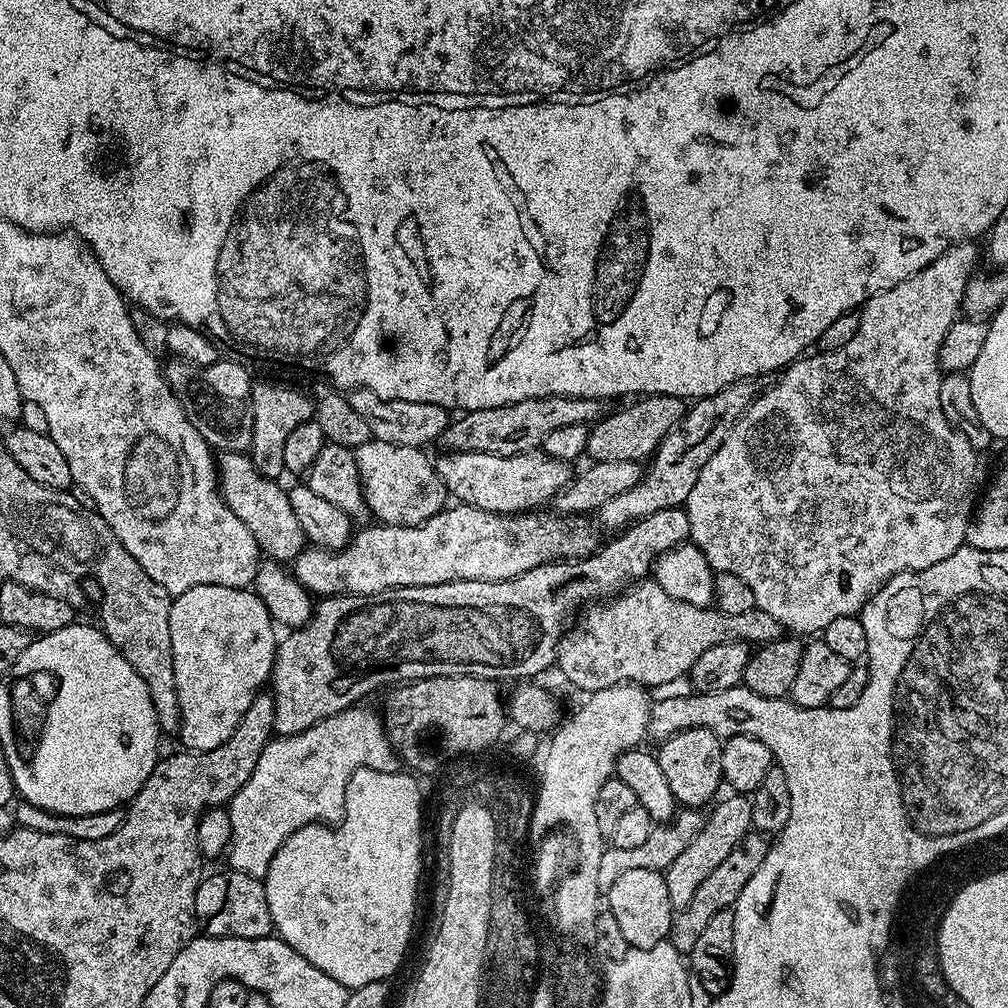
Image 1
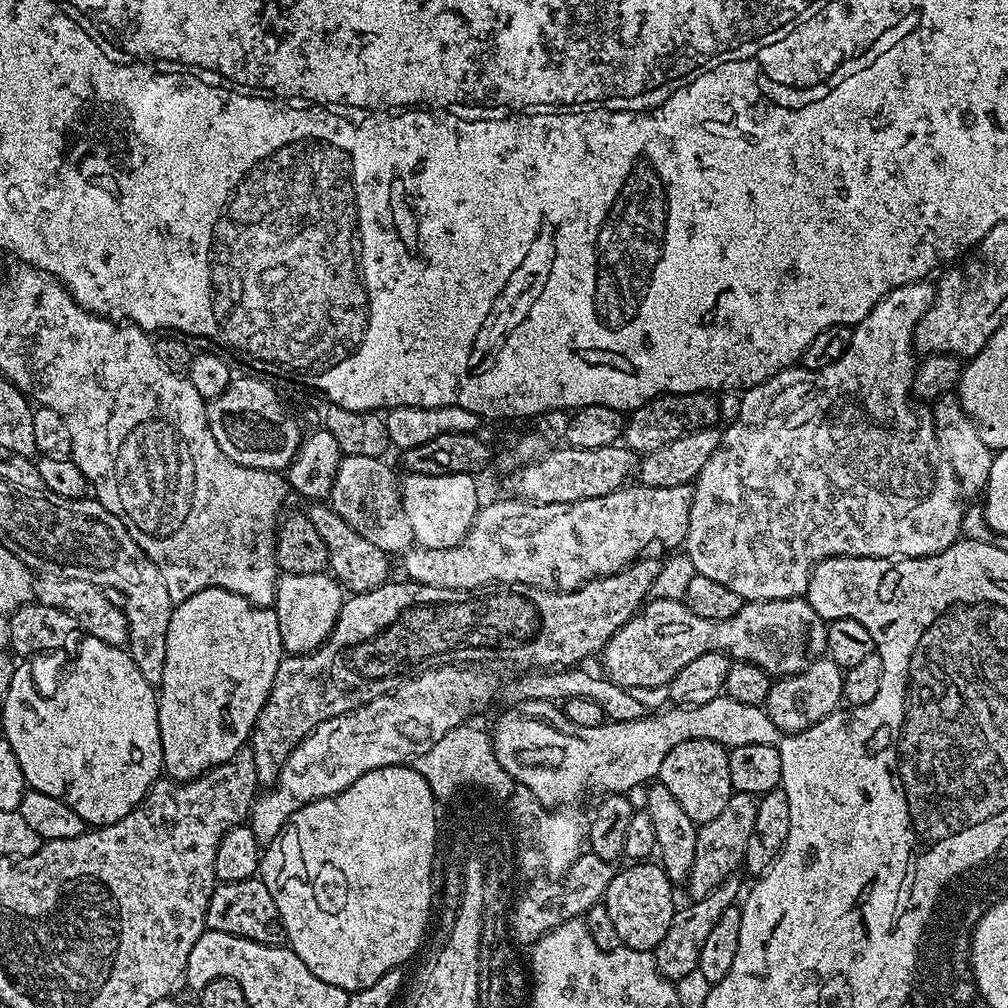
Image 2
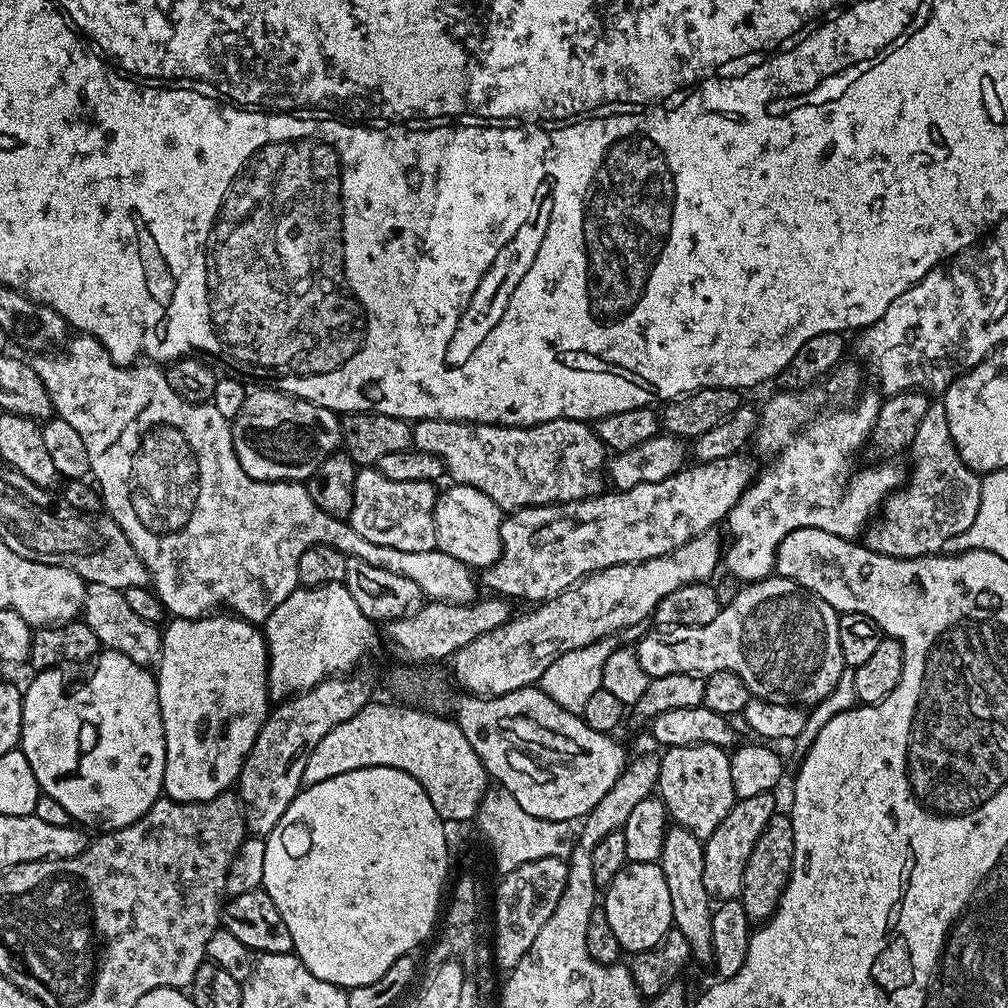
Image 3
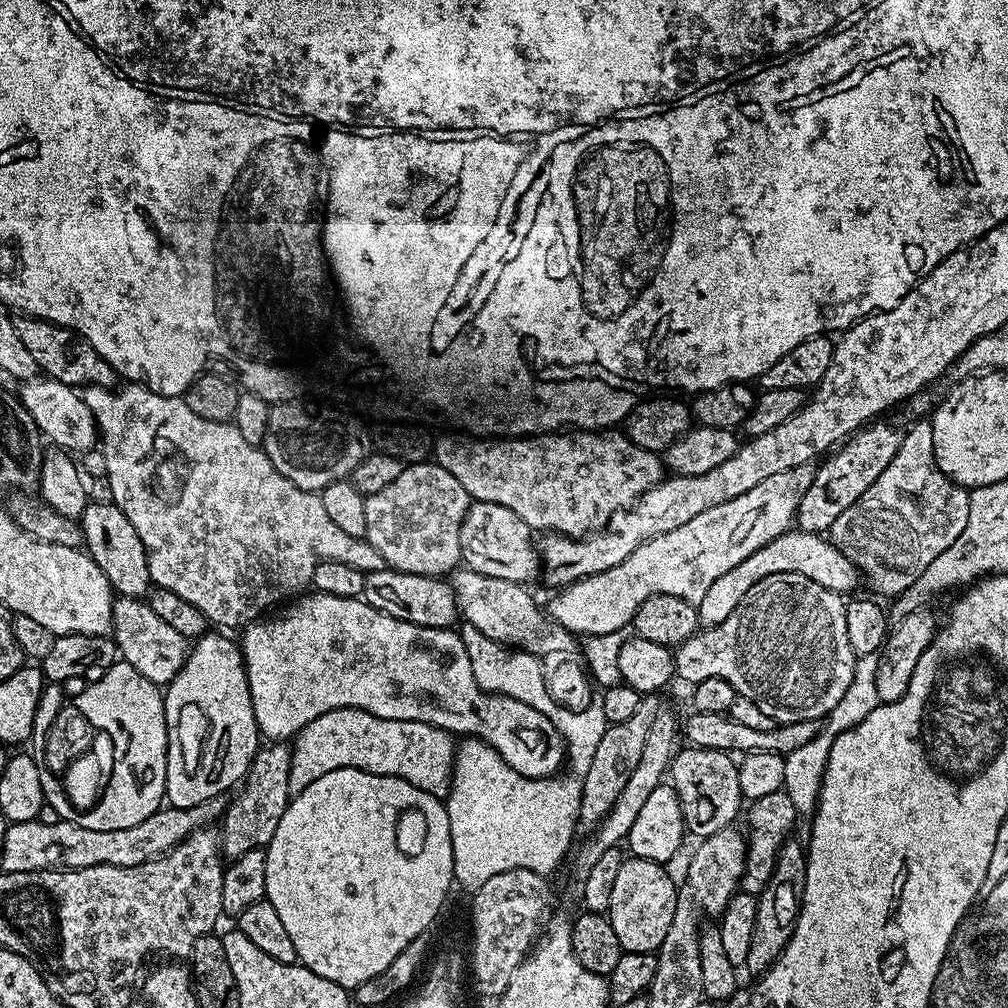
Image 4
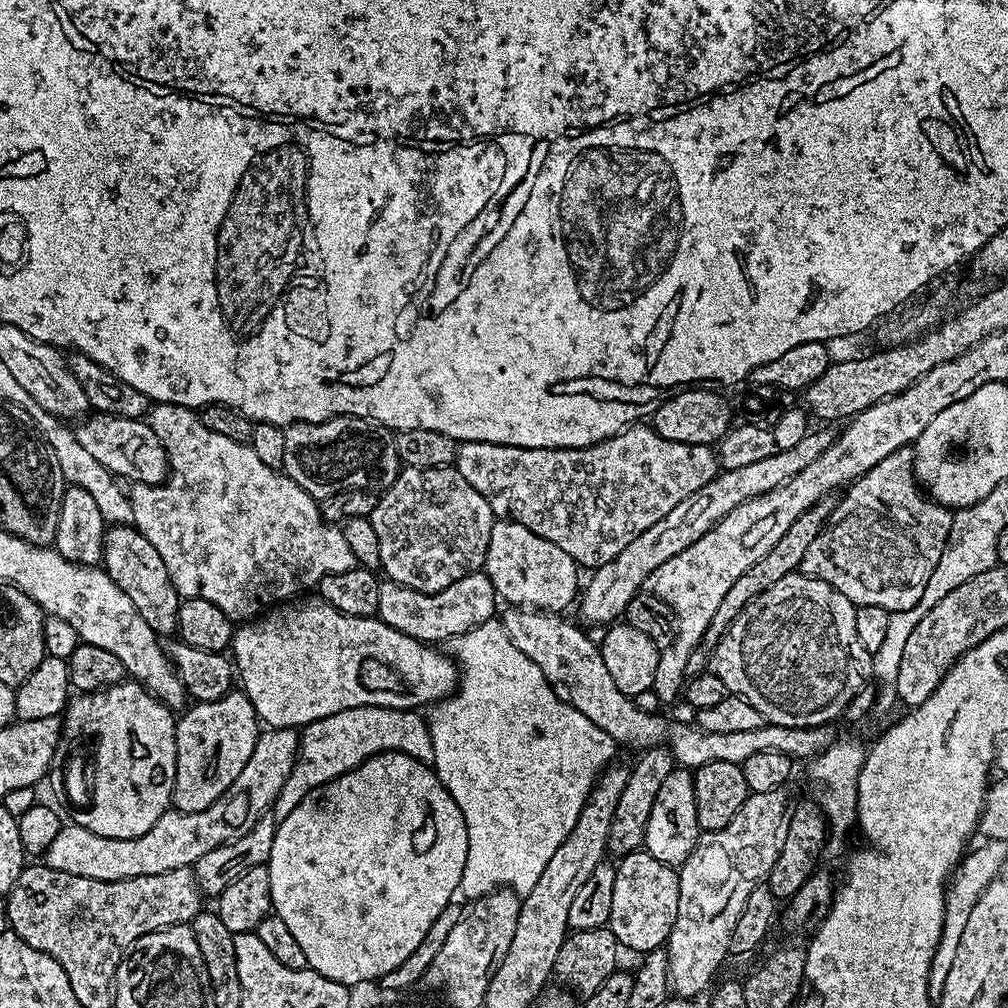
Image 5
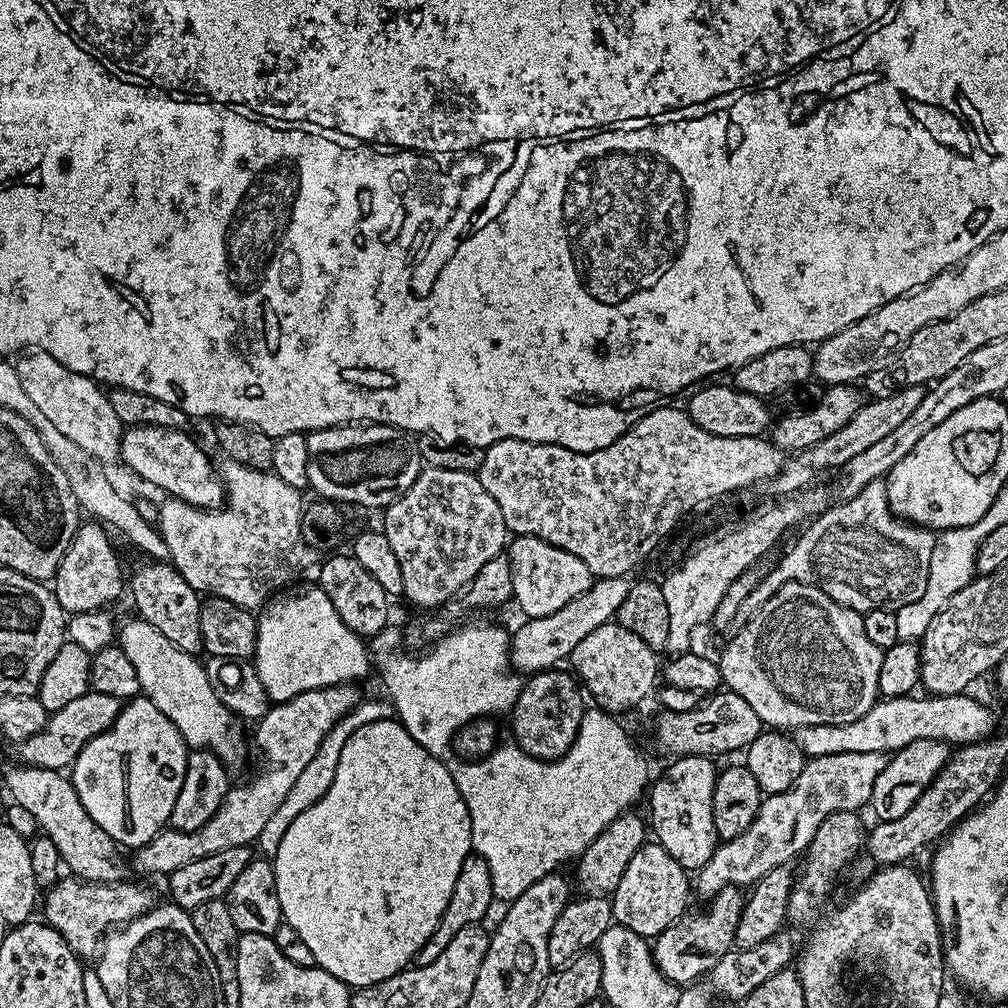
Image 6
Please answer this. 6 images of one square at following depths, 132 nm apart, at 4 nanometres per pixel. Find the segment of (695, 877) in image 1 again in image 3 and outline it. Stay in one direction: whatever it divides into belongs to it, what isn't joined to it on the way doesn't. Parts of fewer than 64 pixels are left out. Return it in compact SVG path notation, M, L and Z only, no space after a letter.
M767 792L737 800L730 814L726 814L722 822L718 822L718 830L714 830L714 834L710 834L704 841L706 867L702 878L706 885L706 894L712 897L713 901L723 902L739 897L742 878L746 874L746 862L750 862L750 850L754 850L754 842L758 842L758 834L766 830L766 822L770 822L770 818L777 815L778 808L774 797L772 792Z

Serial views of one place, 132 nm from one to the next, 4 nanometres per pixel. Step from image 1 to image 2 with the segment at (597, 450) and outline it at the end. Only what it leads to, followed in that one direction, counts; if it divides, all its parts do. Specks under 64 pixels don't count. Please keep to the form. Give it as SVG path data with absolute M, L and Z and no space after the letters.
M670 392L663 396L655 396L640 408L633 408L627 413L624 422L623 447L634 453L643 454L658 450L658 446L666 446L666 442L674 442L674 438L682 438L694 430L711 428L719 425L720 404L711 392Z

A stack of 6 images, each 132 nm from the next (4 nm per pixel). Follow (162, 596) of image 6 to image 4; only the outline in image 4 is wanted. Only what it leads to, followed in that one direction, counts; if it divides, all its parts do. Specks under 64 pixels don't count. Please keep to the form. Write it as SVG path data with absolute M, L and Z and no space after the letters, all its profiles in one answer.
M89 502L78 523L82 529L83 547L98 566L98 570L106 574L113 593L137 598L147 597L153 587L148 559L142 546L142 538L138 538L138 530L130 526L130 518L126 518L126 514L122 514L122 510L118 510L118 506L114 503Z

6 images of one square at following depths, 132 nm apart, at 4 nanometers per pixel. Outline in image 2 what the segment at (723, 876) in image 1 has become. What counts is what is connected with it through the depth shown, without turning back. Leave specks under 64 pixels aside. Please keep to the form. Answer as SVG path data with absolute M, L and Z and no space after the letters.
M734 874L730 878L726 878L726 882L722 882L722 886L714 886L714 890L710 890L710 894L706 894L706 898L698 898L685 903L685 908L684 905L677 907L668 922L666 934L654 946L656 969L673 982L681 982L680 980L686 979L691 972L693 975L698 969L698 954L702 954L702 946L710 935L710 929L714 926L714 922L718 922L718 918L722 918L722 914L726 914L728 908L737 903L738 897L741 895L739 892L739 875Z

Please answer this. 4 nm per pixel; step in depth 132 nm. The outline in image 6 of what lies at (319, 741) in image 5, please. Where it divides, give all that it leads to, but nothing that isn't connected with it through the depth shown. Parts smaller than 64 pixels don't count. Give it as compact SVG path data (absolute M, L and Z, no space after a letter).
M364 698L335 724L330 730L330 734L326 734L326 738L322 738L322 746L318 746L318 754L314 754L314 758L310 758L306 770L302 770L302 774L298 774L298 782L294 782L294 786L290 786L290 794L286 794L286 798L282 798L282 806L278 806L278 810L274 810L270 822L266 822L266 826L262 826L262 834L258 841L258 852L260 848L259 855L261 857L275 858L278 854L278 846L282 846L282 838L285 836L286 830L290 830L290 822L294 822L294 818L298 818L298 814L302 814L302 810L310 810L310 806L314 806L314 802L318 802L318 798L322 798L322 794L326 794L326 790L330 790L330 782L334 782L334 770L338 770L338 758L342 758L342 746L346 746L346 738L350 738L350 734L354 734L354 730L358 730L358 726L366 726L370 722L379 720L390 720L393 719L393 716L394 709L387 699L368 700L368 698Z

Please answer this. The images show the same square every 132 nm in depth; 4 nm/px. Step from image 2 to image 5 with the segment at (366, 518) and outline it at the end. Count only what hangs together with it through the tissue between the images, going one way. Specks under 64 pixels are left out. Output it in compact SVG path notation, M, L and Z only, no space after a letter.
M452 466L401 467L398 479L377 499L370 519L378 534L383 575L419 592L446 590L458 578L481 571L494 523L486 498Z

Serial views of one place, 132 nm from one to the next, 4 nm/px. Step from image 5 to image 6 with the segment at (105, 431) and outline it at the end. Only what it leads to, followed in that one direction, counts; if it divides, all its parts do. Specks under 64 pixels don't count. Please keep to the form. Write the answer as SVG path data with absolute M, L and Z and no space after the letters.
M162 426L129 427L120 440L120 460L136 476L148 484L168 492L169 497L192 504L196 508L215 510L225 503L224 481L217 465L188 437L187 431Z

